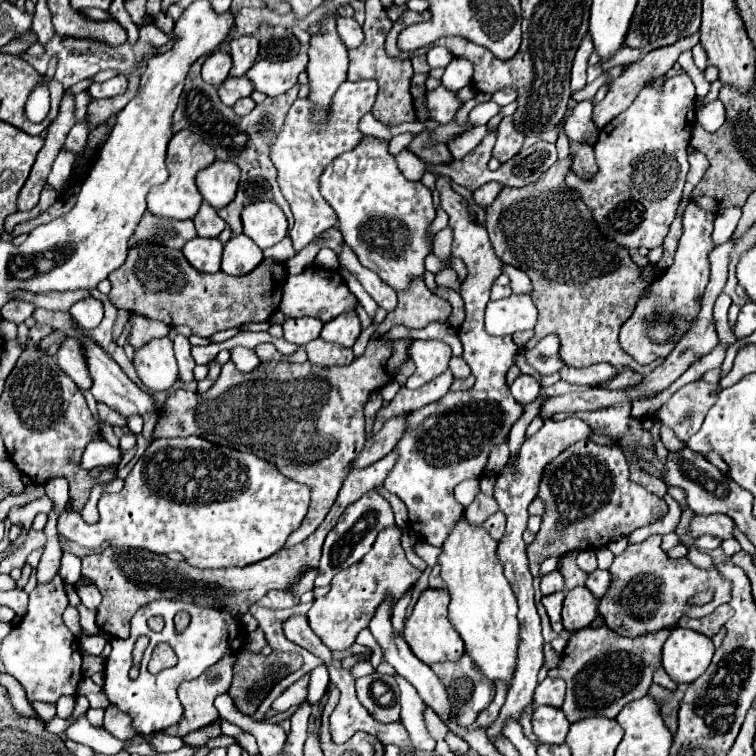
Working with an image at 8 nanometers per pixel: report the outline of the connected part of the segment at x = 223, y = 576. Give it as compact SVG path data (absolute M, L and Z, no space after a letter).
M395 452L387 454L383 460L377 460L375 464L371 464L359 472L351 472L345 478L345 482L339 490L339 496L337 496L335 504L331 506L327 518L305 542L297 544L291 550L281 550L275 556L269 556L267 560L261 560L259 564L251 564L247 568L199 570L199 568L189 566L187 562L173 562L167 556L143 552L143 550L133 550L133 548L127 552L115 552L113 548L107 548L101 554L85 556L81 572L83 572L83 576L91 578L103 594L103 602L97 608L97 626L101 628L101 632L111 634L113 638L127 638L129 636L129 620L133 618L133 614L141 606L149 604L151 600L167 598L171 592L179 592L183 596L181 600L191 602L191 604L199 604L203 608L227 610L233 618L239 620L249 610L249 606L255 604L257 600L261 600L269 590L287 588L287 584L291 584L291 580L295 580L295 576L303 568L307 568L307 564L319 564L321 548L323 548L327 532L333 528L333 524L339 520L343 510L351 502L359 500L371 488L377 488L383 484L387 472L391 470L391 464L395 464Z

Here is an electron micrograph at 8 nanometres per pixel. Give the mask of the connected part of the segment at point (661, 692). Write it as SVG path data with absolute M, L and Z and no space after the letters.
M653 684L649 688L649 696L653 696L659 702L661 714L663 714L663 720L665 720L665 726L675 734L677 732L677 712L679 712L679 704L681 704L683 692L681 690L669 692L667 688L663 688L659 684Z

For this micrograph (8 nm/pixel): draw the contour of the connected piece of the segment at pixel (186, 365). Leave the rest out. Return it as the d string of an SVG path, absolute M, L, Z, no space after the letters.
M177 336L173 340L173 344L175 344L175 358L177 358L177 364L179 364L179 378L185 384L189 384L189 382L195 380L193 370L197 366L193 356L191 356L191 344L189 344L189 340L185 336Z

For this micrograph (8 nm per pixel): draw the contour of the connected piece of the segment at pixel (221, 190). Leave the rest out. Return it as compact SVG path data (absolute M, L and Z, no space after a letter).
M215 160L211 166L197 174L197 188L215 210L233 202L239 184L239 168L231 162Z

